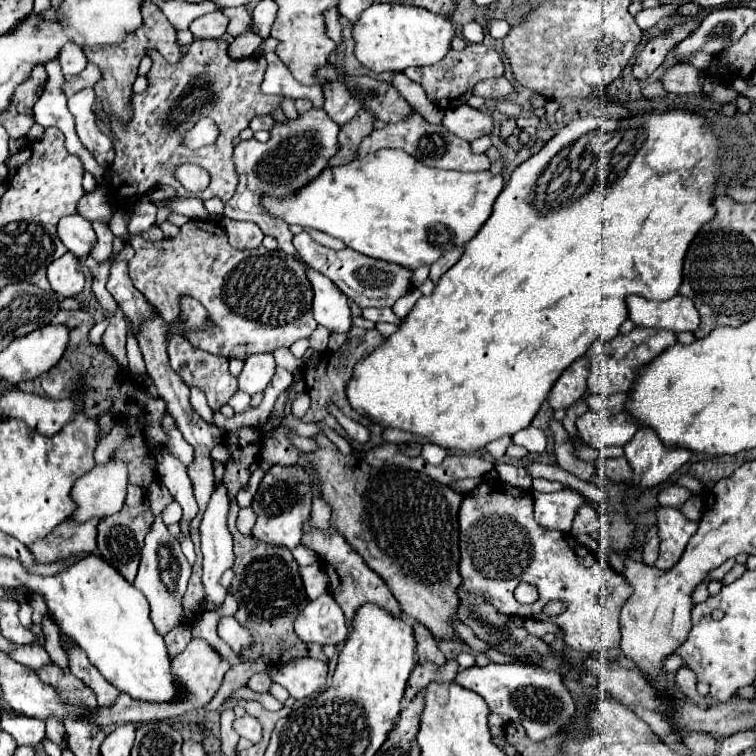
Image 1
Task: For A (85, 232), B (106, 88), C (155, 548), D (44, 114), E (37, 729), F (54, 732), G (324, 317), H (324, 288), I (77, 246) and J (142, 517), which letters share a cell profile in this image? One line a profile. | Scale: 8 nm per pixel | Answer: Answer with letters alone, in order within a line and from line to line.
A I
B
C
D
E
F
G H
J

